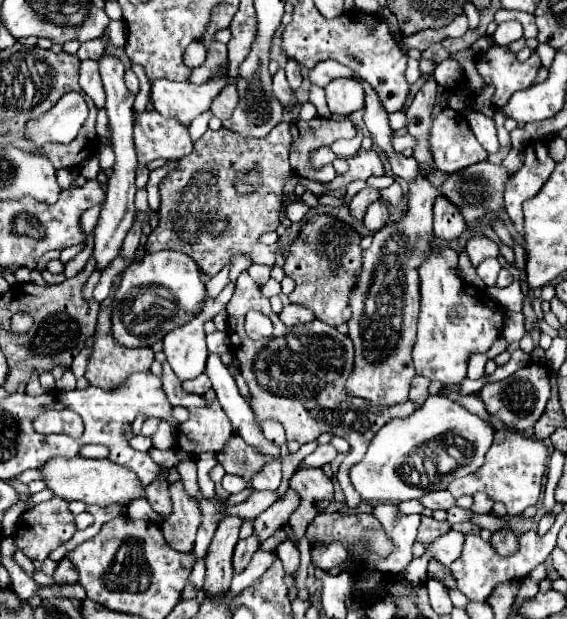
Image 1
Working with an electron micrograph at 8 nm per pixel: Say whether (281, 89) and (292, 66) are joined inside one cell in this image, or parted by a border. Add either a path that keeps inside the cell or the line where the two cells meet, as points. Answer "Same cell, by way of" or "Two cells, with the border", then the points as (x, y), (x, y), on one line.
Two cells, with the border (284, 68), (287, 75), (287, 80), (289, 81), (291, 88), (295, 91)

